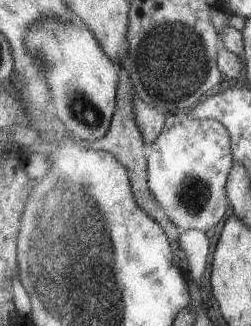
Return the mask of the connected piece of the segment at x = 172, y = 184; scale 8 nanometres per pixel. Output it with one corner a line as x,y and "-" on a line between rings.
190,110
167,115
163,131
148,151
150,188
176,225
182,230
208,230
224,218
230,205
227,182
235,160
231,134
222,122
194,118

